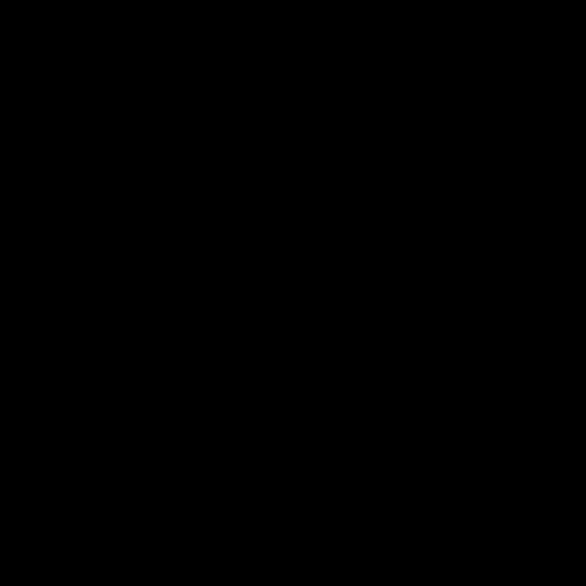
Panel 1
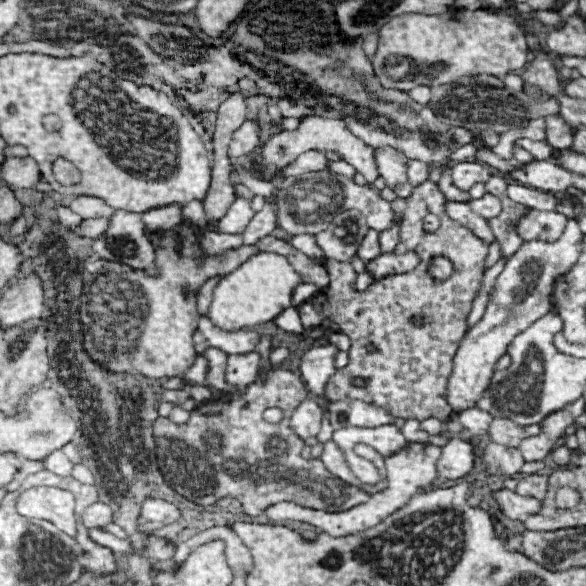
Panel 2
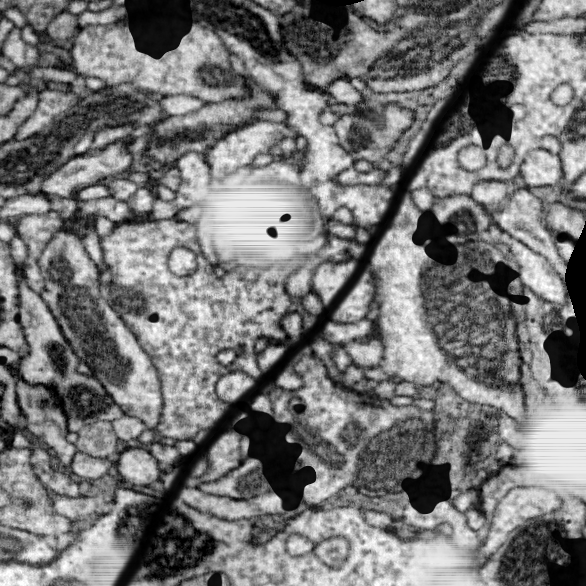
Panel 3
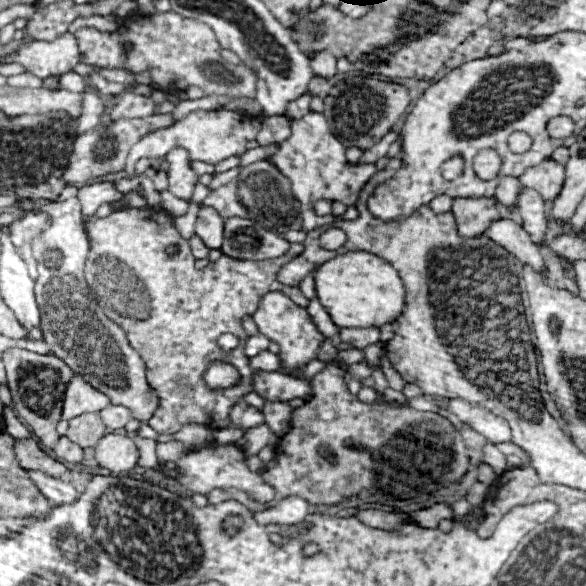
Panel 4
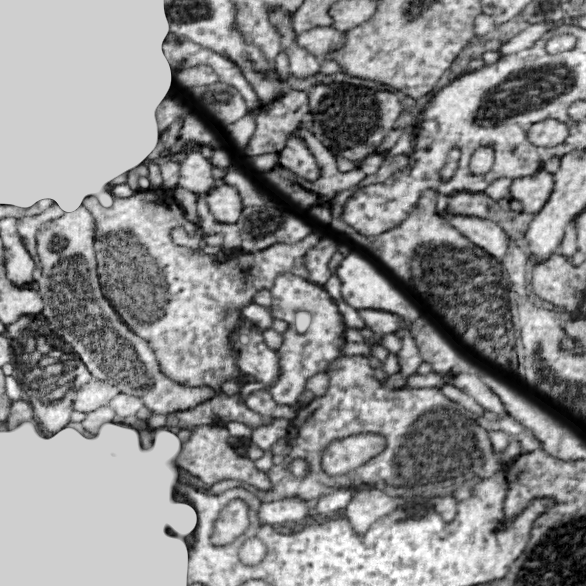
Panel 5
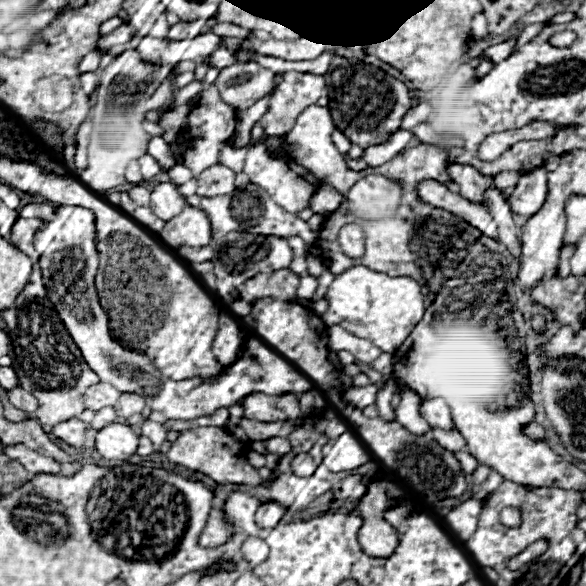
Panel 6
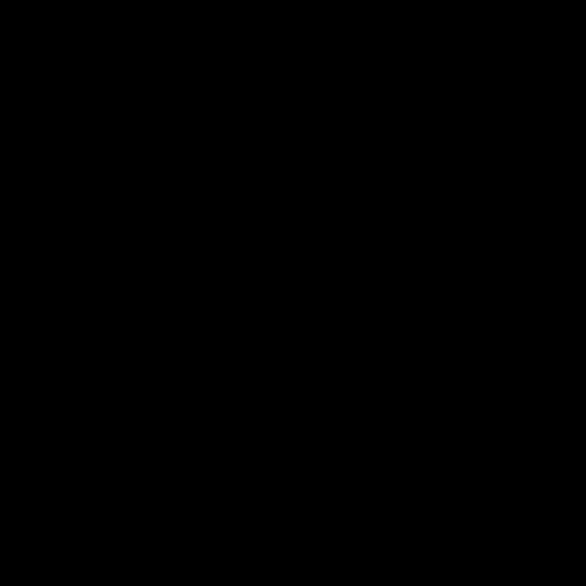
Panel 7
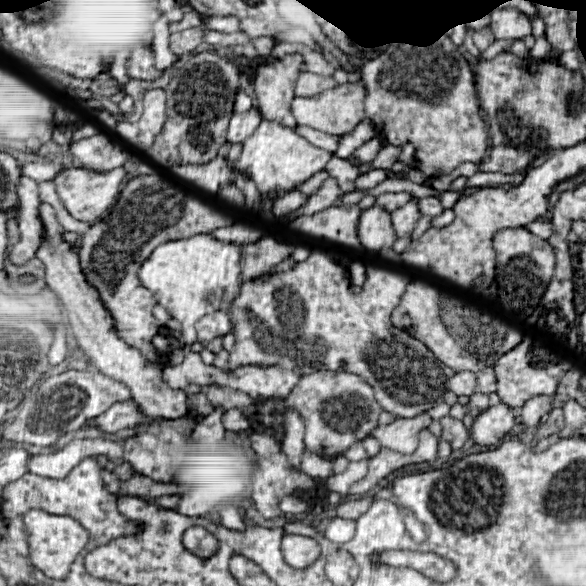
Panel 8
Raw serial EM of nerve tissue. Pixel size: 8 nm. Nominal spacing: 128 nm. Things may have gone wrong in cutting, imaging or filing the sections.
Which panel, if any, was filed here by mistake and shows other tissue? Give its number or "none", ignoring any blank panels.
none

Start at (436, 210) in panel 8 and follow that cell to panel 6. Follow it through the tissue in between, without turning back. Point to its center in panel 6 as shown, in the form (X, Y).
(140, 196)

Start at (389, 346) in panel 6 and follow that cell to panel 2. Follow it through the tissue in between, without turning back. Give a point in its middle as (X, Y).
(255, 293)

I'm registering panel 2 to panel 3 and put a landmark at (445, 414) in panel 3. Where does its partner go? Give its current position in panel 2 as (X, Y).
(132, 419)

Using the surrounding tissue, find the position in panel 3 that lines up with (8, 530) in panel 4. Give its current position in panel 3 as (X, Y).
(20, 538)

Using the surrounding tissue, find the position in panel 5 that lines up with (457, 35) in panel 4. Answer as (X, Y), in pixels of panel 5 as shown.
(449, 44)

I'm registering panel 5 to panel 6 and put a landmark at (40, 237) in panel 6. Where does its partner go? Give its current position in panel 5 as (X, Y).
(40, 236)

